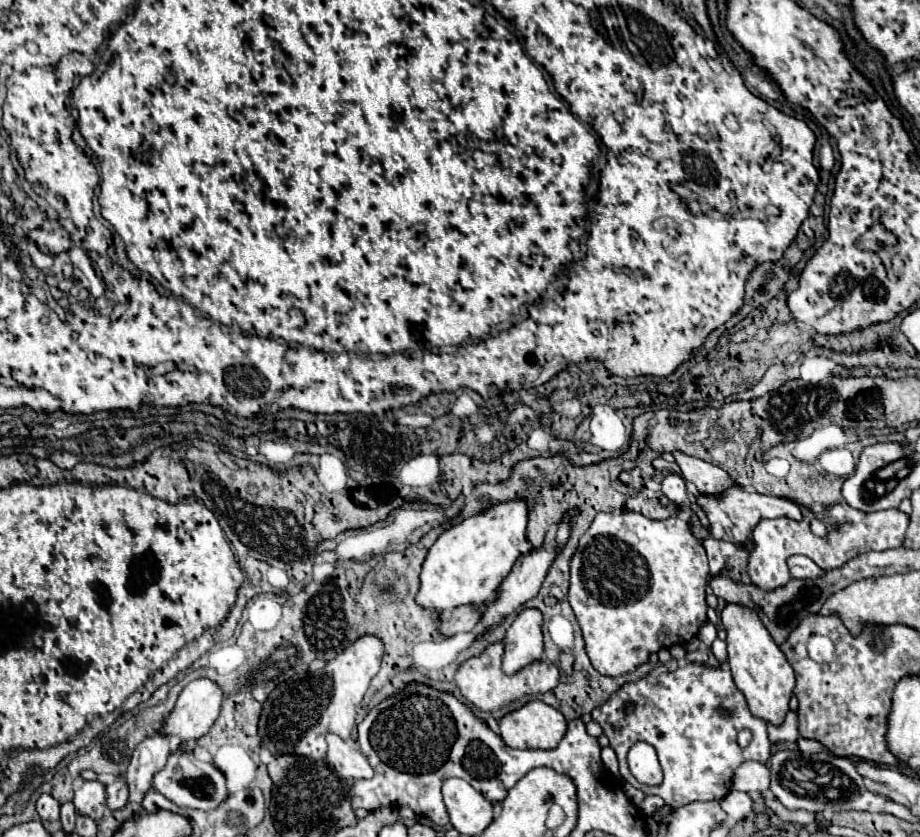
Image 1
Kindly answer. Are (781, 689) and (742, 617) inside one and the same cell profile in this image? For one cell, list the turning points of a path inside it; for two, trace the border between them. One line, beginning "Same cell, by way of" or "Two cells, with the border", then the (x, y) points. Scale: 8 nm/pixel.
Same cell, by way of (779, 690), (774, 679), (766, 660)

